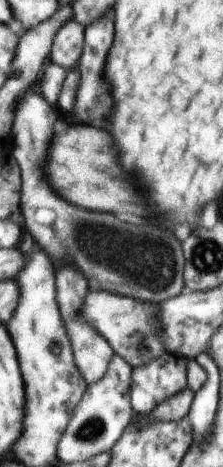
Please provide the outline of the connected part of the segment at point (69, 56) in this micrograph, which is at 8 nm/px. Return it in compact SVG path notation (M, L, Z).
M73 19L64 23L54 35L49 61L68 70L78 67L84 47L84 28Z

